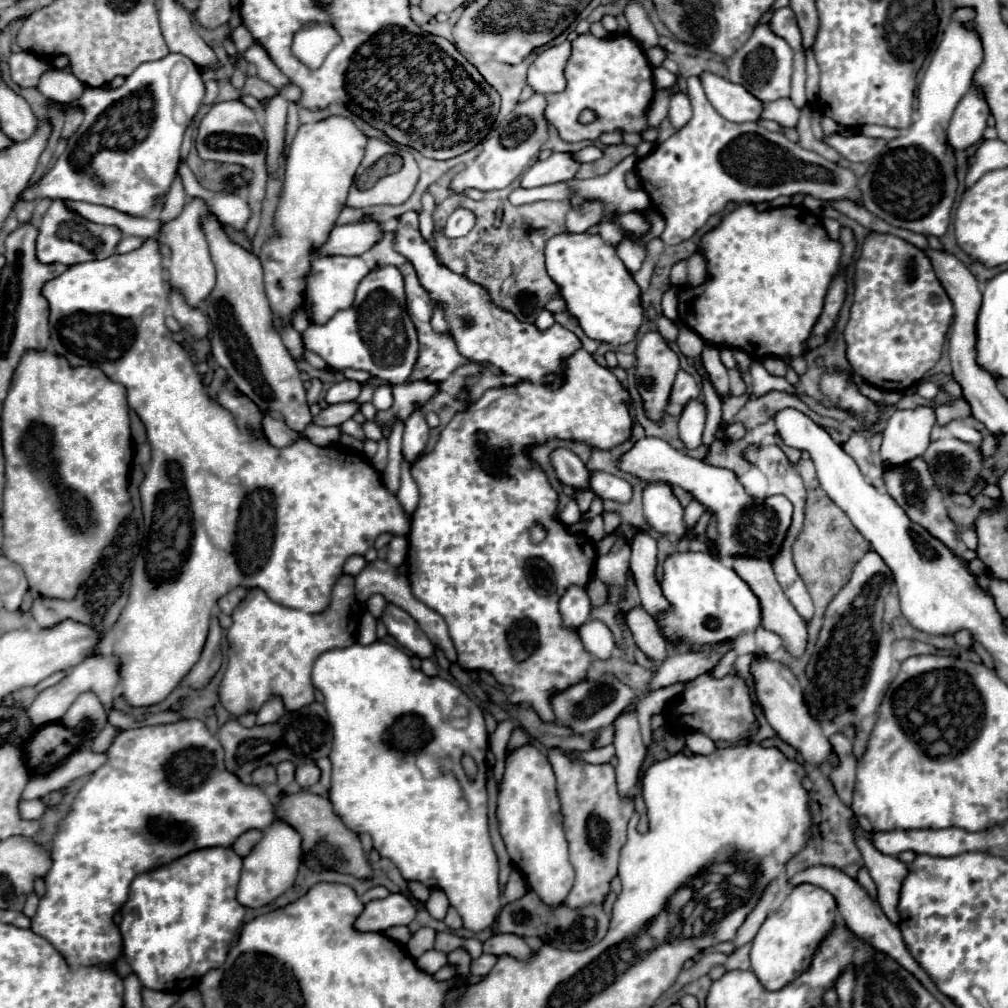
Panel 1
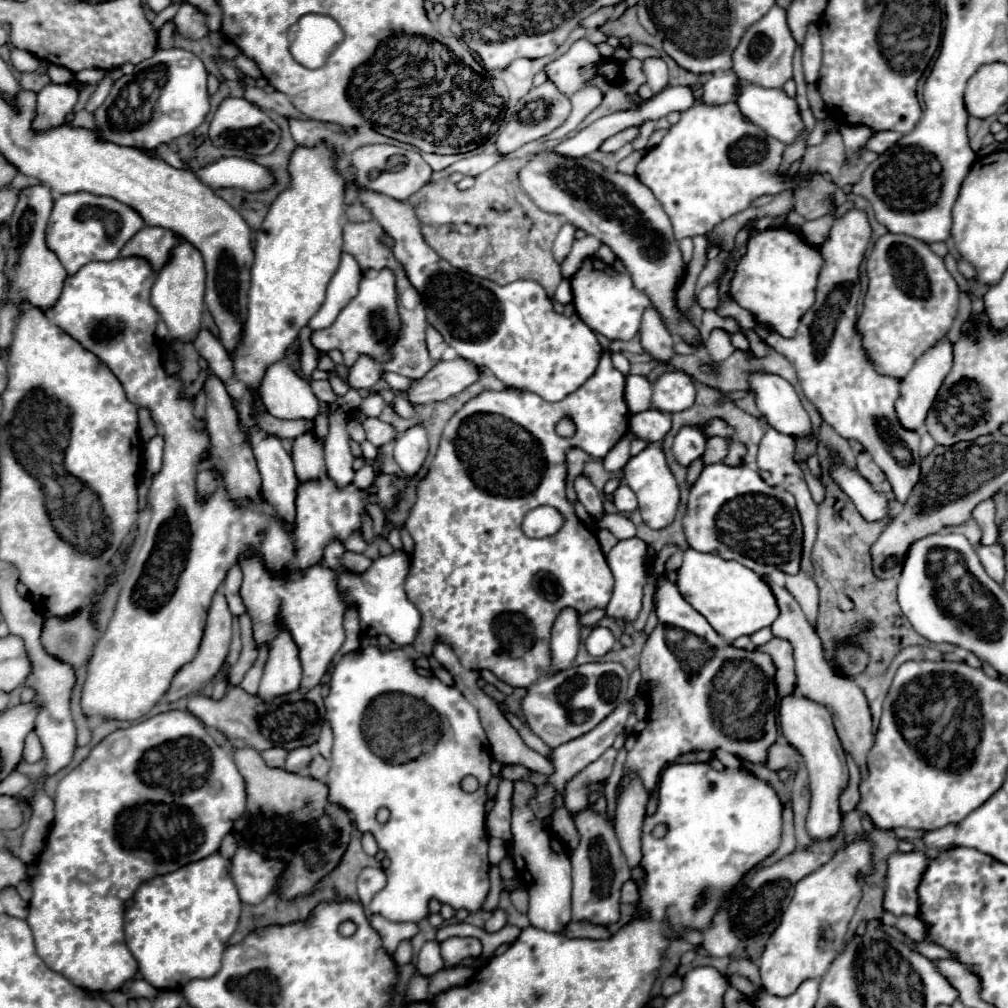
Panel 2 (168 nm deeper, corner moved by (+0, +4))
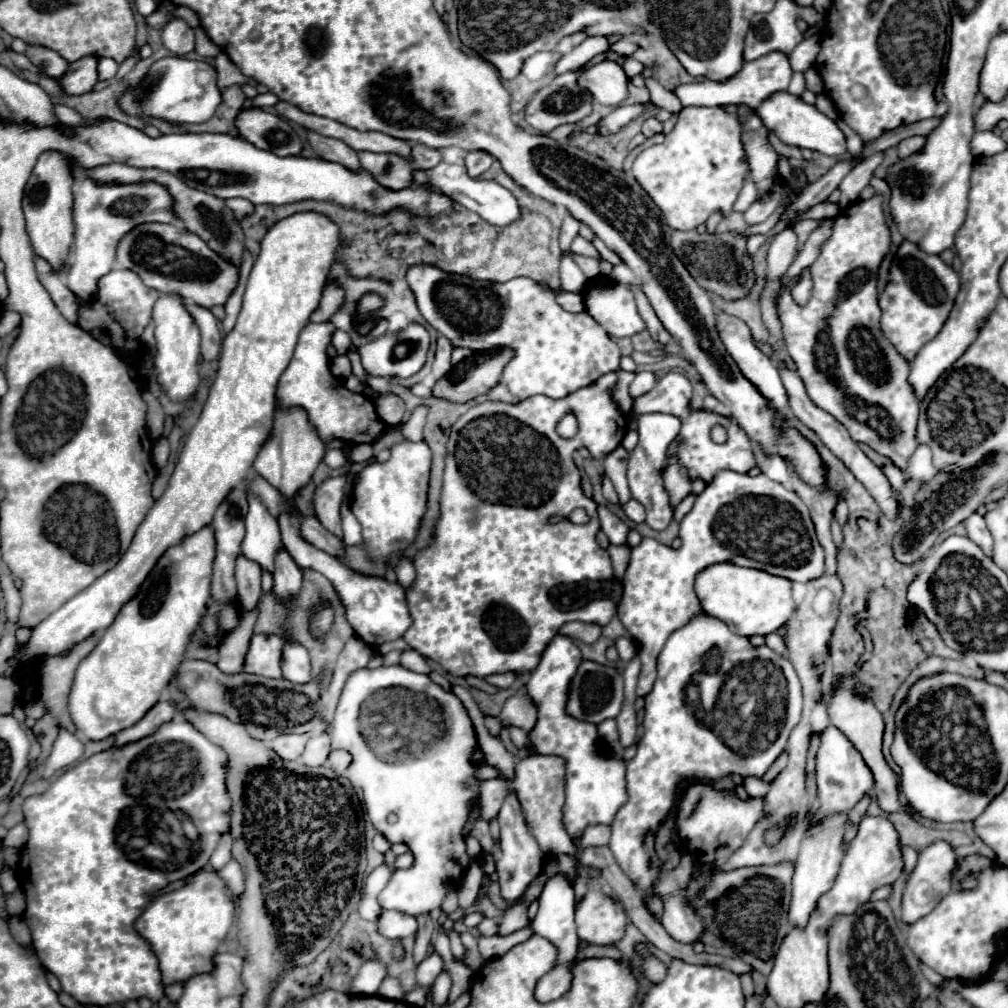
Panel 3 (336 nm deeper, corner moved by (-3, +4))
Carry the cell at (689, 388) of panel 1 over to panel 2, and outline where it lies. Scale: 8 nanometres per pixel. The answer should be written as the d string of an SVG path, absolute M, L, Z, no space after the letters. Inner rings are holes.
M669 370L653 386L651 406L661 412L681 412L695 402L695 384L683 370Z

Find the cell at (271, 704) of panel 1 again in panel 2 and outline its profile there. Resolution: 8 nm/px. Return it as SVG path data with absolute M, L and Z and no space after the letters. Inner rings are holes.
M281 632L269 650L265 672L259 684L259 696L263 702L271 702L277 696L295 692L301 682L301 664L297 646L289 638L289 632Z

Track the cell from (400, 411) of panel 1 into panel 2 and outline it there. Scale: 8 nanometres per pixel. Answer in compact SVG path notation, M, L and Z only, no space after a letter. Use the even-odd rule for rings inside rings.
M463 358L451 362L439 362L423 378L413 380L405 394L411 404L447 400L449 396L455 396L469 384L473 384L477 376L479 376L477 366Z

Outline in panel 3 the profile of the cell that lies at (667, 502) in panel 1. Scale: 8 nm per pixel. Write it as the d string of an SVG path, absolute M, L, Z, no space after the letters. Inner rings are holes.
M642 414L638 416L638 434L640 442L630 454L628 464L628 486L632 490L632 498L638 500L646 508L646 524L652 530L666 530L672 522L674 508L670 506L668 492L662 484L662 468L666 464L666 448L670 446L672 438L680 432L680 420L672 414Z

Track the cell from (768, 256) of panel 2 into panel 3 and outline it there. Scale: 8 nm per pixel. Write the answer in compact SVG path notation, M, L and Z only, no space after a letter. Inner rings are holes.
M804 270L800 274L800 282L792 290L792 298L796 298L796 302L804 304L810 298L810 290L812 290L812 276L810 276L810 270Z

